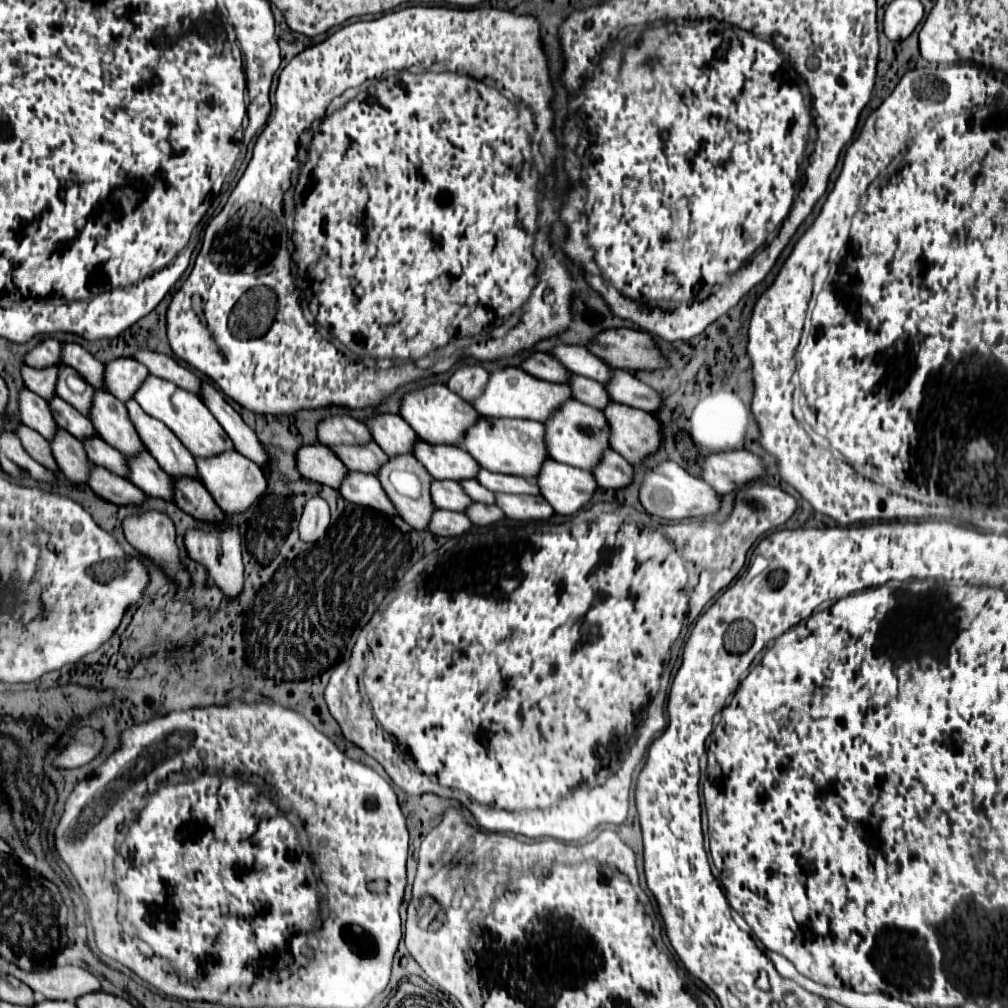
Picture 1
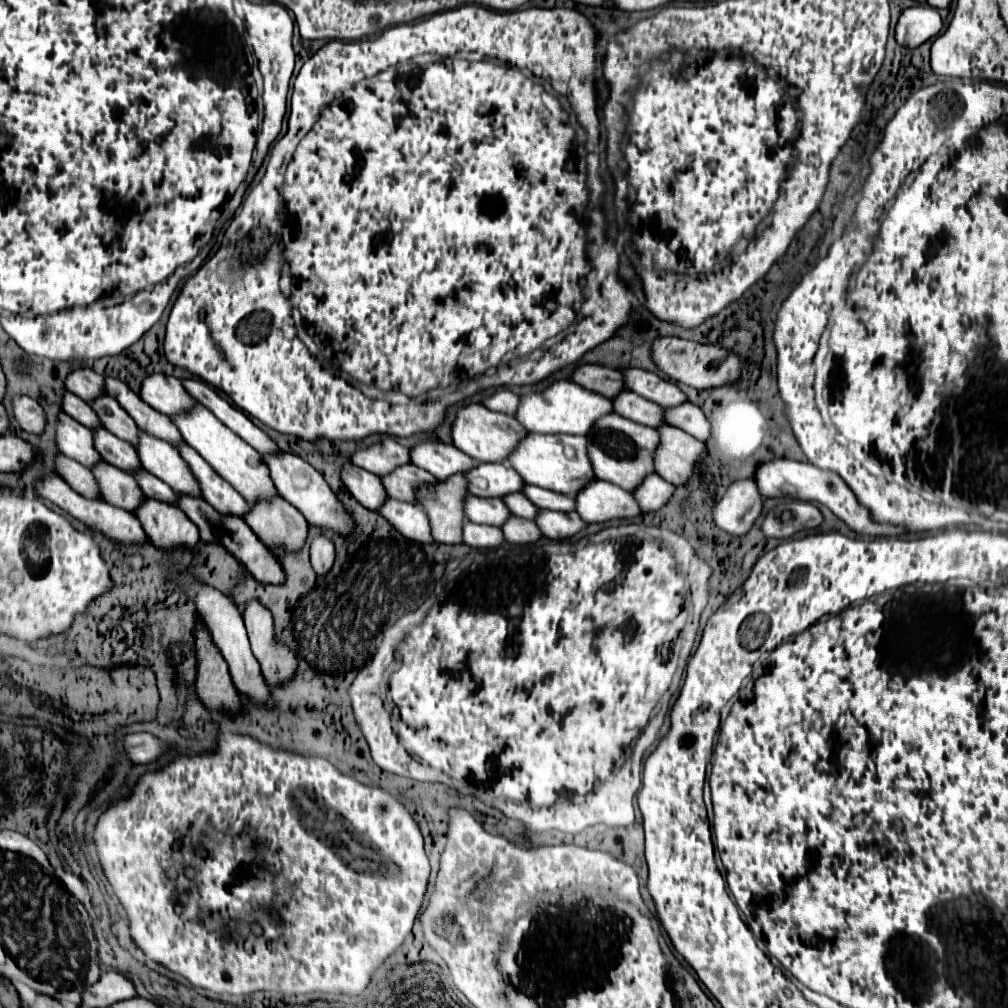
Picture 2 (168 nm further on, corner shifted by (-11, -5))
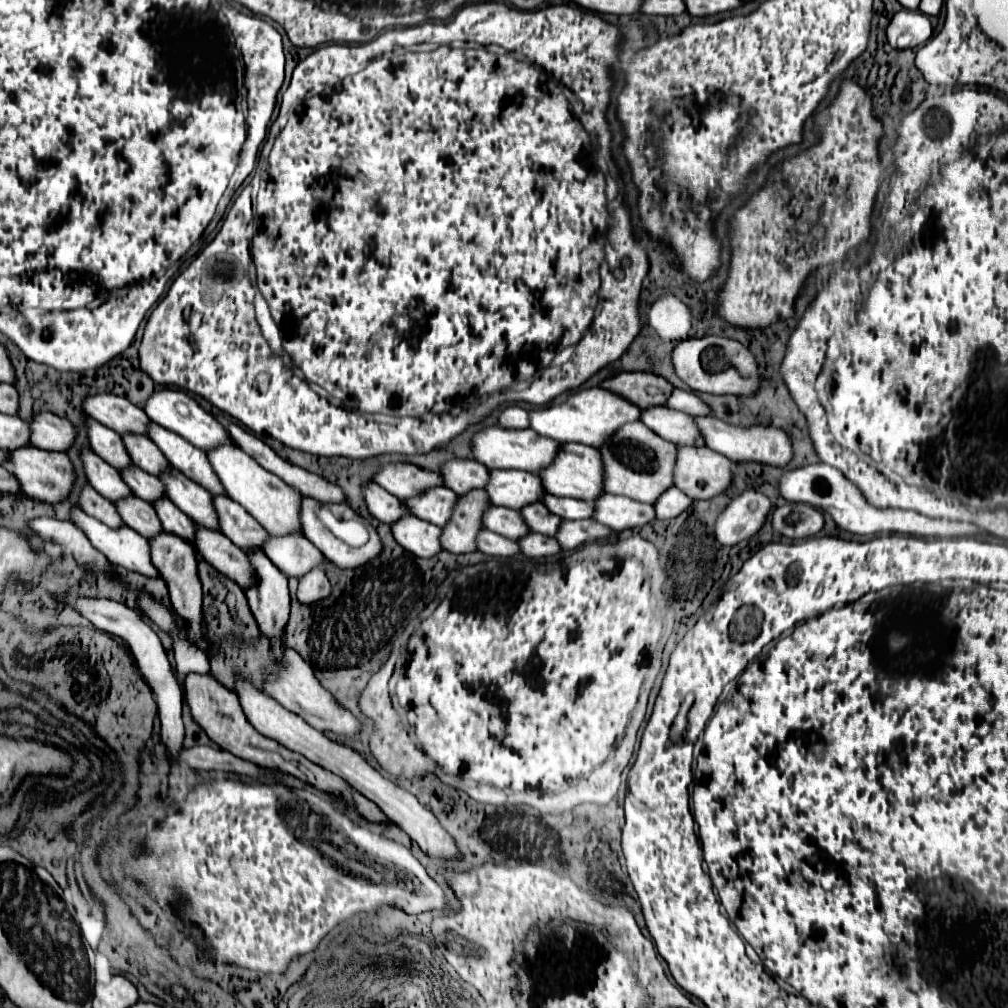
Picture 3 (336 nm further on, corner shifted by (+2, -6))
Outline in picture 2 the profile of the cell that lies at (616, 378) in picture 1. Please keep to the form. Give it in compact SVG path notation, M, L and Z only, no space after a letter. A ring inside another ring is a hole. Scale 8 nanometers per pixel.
M684 403L680 407L664 409L664 415L670 425L680 427L682 431L690 433L692 437L698 437L700 441L708 441L712 435L710 421L706 419L704 411L694 403Z

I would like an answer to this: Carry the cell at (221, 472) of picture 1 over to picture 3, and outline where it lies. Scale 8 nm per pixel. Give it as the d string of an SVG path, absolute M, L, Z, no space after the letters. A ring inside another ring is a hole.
M299 532L285 536L269 534L263 542L263 550L285 576L301 578L303 574L325 562L325 556Z

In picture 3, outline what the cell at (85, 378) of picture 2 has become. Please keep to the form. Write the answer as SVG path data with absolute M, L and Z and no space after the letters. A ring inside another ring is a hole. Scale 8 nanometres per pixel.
M115 394L85 396L83 412L103 422L105 426L111 426L111 430L119 434L123 434L123 430L143 434L143 422L149 422L147 414L143 414L141 408L133 406L127 398Z

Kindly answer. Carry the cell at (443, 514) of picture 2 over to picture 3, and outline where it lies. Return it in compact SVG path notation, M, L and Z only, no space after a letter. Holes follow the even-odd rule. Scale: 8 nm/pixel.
M475 488L467 494L461 494L455 500L451 518L441 532L441 548L453 554L465 554L475 550L475 534L481 530L479 518L487 506L487 494Z

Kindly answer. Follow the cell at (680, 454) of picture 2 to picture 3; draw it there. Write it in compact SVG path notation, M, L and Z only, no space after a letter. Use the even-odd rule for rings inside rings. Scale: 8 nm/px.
M677 444L673 484L689 498L709 500L731 484L733 462L705 446Z

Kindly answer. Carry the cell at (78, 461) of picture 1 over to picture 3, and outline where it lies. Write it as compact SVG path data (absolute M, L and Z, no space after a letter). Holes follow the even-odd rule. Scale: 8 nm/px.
M129 494L117 502L113 502L121 520L131 526L133 530L137 530L139 534L143 534L145 538L149 538L151 534L155 534L155 530L161 530L159 526L159 518L155 514L155 510L151 510L151 504Z

